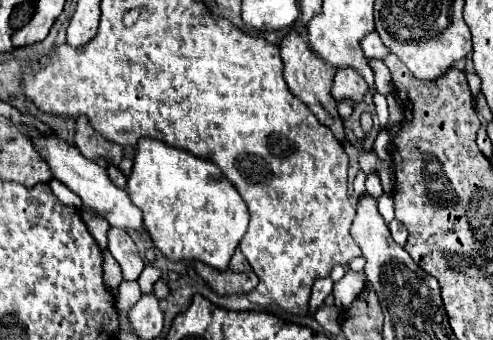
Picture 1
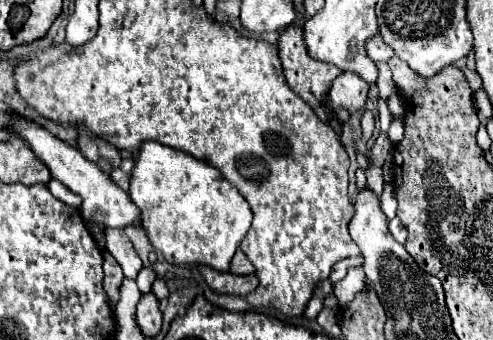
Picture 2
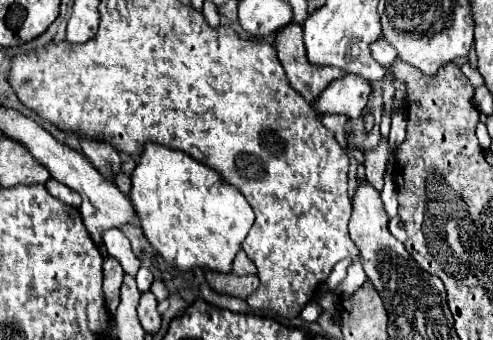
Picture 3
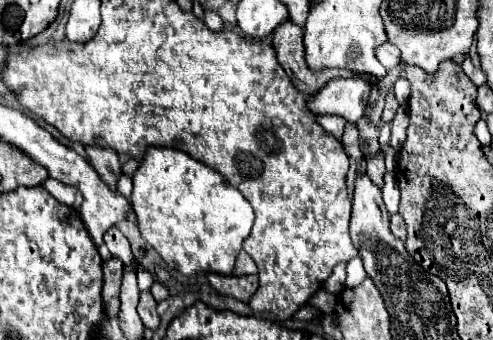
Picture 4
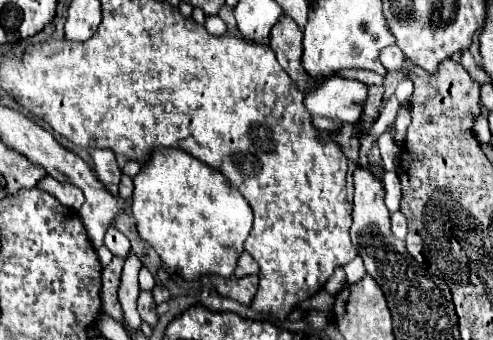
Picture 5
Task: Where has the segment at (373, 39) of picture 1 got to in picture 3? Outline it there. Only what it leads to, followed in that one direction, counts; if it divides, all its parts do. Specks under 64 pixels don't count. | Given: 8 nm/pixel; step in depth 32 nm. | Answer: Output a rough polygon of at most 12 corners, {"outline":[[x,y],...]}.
{"outline":[[386,40],[372,44],[372,56],[384,68],[398,58],[396,48]]}

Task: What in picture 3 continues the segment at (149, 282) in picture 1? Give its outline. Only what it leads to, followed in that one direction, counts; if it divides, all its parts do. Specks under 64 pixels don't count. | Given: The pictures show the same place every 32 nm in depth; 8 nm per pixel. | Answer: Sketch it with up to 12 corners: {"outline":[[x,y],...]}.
{"outline":[[140,268],[136,274],[138,288],[150,290],[154,276],[148,268]]}

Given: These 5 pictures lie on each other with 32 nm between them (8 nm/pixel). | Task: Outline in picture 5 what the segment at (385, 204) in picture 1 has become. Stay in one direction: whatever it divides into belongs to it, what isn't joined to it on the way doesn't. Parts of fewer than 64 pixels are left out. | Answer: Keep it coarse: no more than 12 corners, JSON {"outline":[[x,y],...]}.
{"outline":[[394,170],[382,176],[386,188],[386,206],[396,212],[402,198]]}

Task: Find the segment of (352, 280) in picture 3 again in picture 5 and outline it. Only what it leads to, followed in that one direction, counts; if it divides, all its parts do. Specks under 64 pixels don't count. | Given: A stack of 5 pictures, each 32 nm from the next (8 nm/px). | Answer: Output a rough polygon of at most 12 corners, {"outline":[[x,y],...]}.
{"outline":[[356,256],[344,266],[346,282],[362,280],[366,270]]}

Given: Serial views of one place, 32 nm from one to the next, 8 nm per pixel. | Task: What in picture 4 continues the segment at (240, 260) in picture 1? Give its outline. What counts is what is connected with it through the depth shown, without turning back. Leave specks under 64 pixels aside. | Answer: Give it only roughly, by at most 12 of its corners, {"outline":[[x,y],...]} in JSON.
{"outline":[[242,250],[236,258],[234,274],[256,274],[256,262]]}

